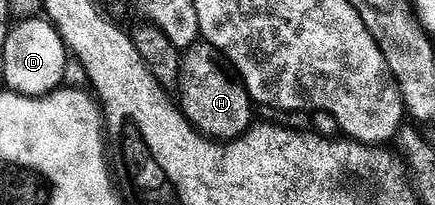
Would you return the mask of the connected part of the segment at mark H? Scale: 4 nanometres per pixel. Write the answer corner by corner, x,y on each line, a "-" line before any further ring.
196,42
182,53
177,71
177,104
195,131
220,142
237,140
252,127
253,101
247,87
225,63
219,51
206,42

